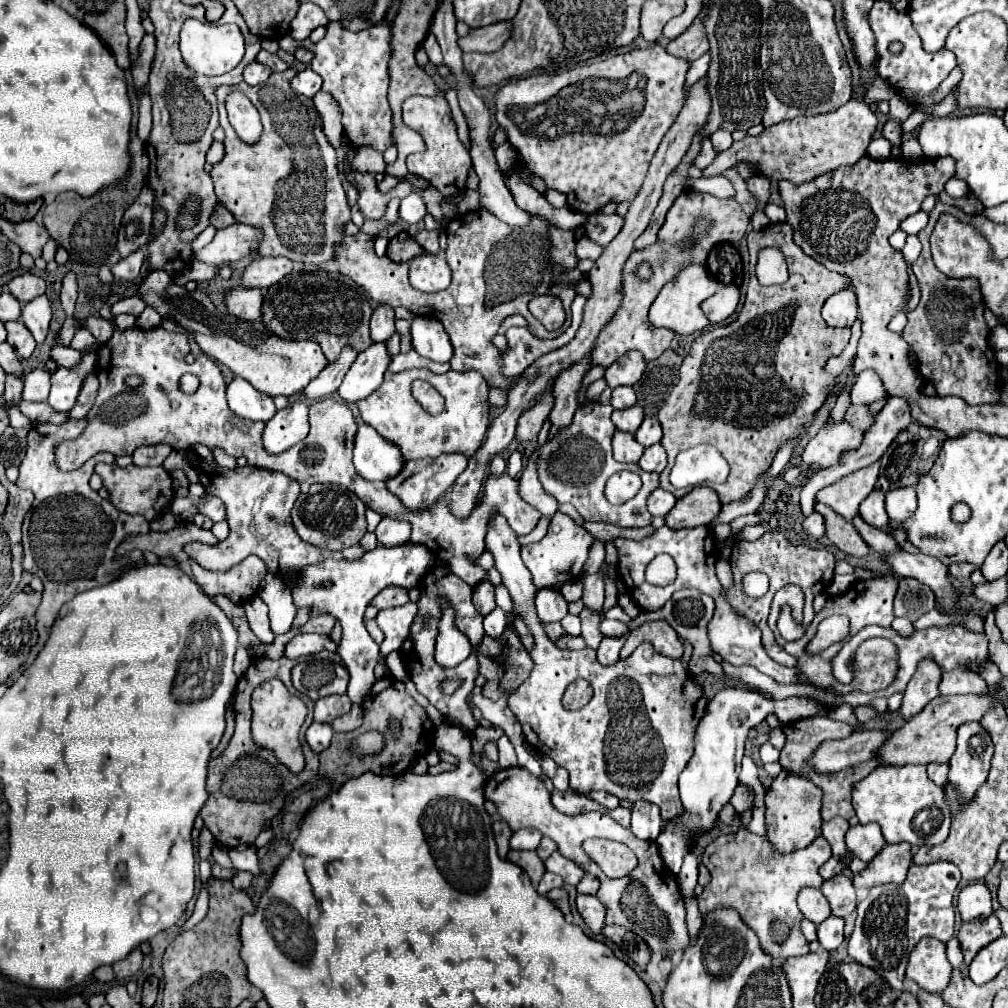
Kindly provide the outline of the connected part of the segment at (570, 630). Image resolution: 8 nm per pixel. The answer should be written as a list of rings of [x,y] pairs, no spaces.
[[[565,616],[561,620],[561,626],[567,634],[579,634],[581,632],[581,618],[579,616]]]

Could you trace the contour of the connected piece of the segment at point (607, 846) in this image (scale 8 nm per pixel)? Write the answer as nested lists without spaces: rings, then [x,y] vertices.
[[[591,840],[583,844],[583,850],[609,878],[625,878],[637,866],[635,854],[623,844],[613,844],[609,840]]]

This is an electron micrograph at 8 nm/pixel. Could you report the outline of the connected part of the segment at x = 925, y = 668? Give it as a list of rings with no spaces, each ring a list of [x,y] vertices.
[[[929,658],[919,664],[919,670],[915,672],[915,678],[911,678],[903,696],[903,704],[899,708],[899,714],[905,720],[919,714],[933,698],[939,696],[941,674],[941,668],[935,666],[935,662]]]

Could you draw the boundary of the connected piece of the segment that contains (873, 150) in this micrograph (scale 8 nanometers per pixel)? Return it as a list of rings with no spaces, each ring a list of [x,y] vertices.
[[[879,136],[869,144],[867,154],[873,158],[889,158],[891,156],[891,142],[885,136]]]

